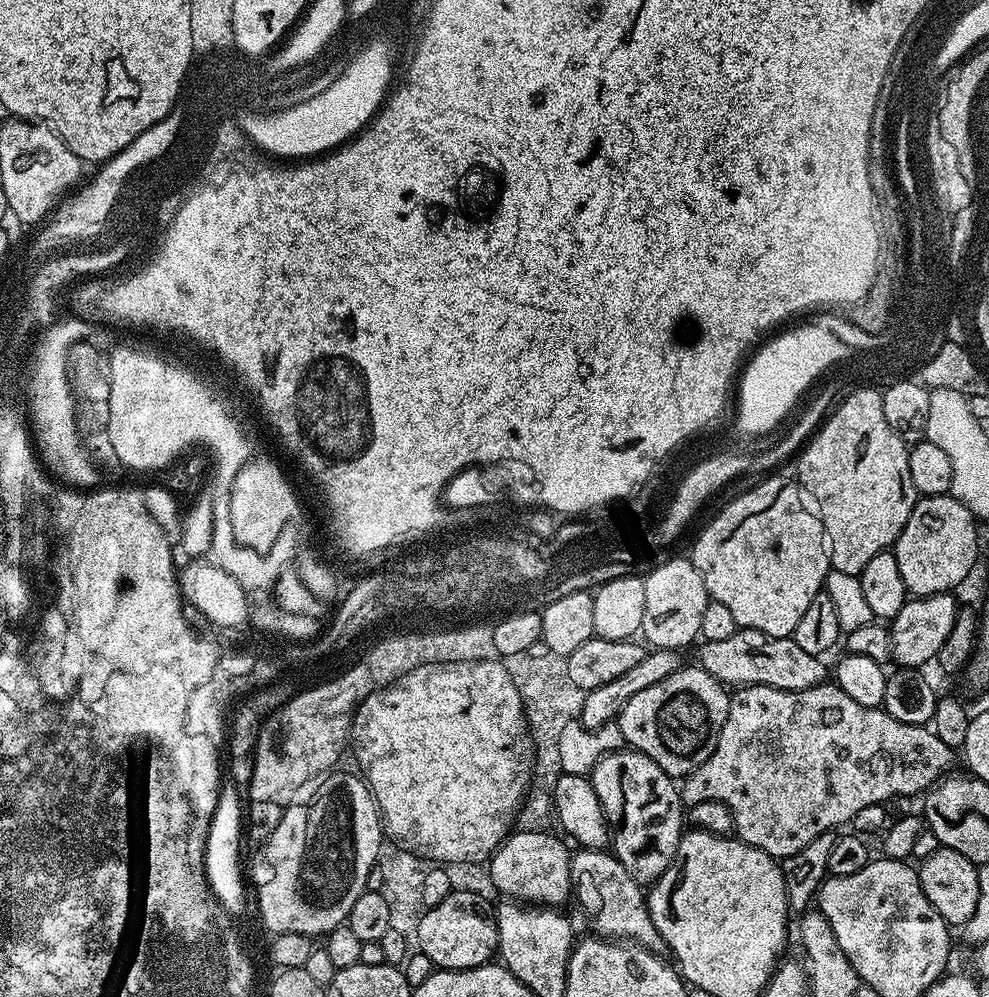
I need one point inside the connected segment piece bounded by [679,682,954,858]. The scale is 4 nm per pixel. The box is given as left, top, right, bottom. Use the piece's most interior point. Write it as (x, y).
(789, 766)

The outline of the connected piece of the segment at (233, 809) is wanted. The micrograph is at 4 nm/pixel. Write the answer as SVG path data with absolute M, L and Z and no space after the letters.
M231 776L221 781L213 810L214 818L211 820L211 828L205 838L207 850L204 852L202 865L204 876L223 911L234 920L239 920L245 914L248 904L250 908L240 866L240 842L244 840L244 796L239 781Z

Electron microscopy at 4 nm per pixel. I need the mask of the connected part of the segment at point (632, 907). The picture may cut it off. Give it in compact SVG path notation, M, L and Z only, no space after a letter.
M577 849L572 855L571 878L574 881L575 899L578 898L581 906L588 914L597 935L611 940L623 938L625 941L640 944L643 948L649 948L650 951L657 954L665 951L662 934L658 934L658 930L648 913L648 897L645 889L637 880L630 878L630 874L626 874L626 866L622 866L622 862L618 862L611 851L605 849Z

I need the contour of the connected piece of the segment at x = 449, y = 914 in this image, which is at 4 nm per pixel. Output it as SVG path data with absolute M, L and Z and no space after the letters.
M453 890L438 906L427 909L414 937L419 951L430 958L440 970L477 968L489 963L498 952L498 930L490 904L476 892Z

